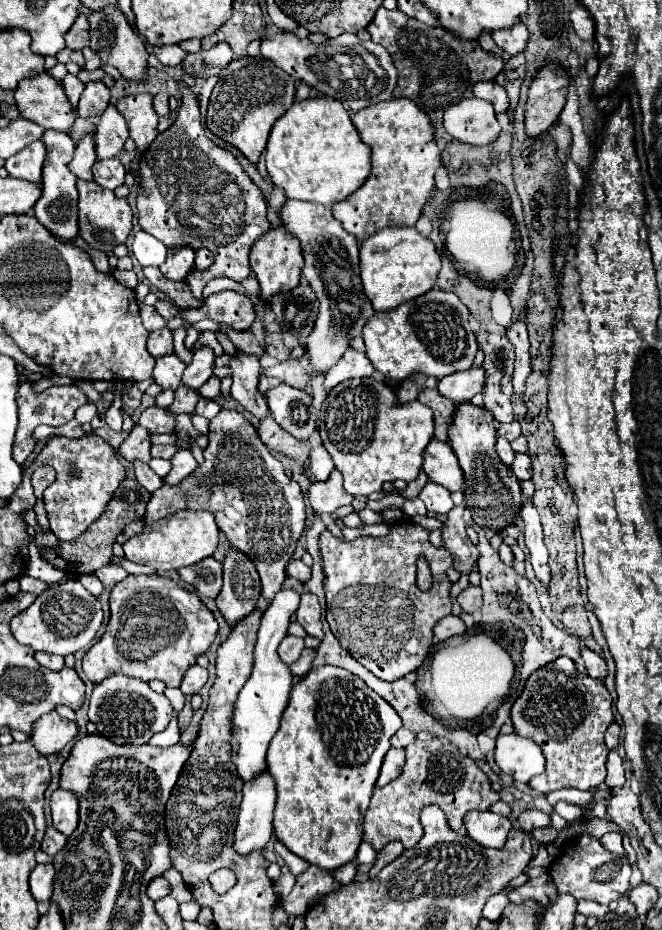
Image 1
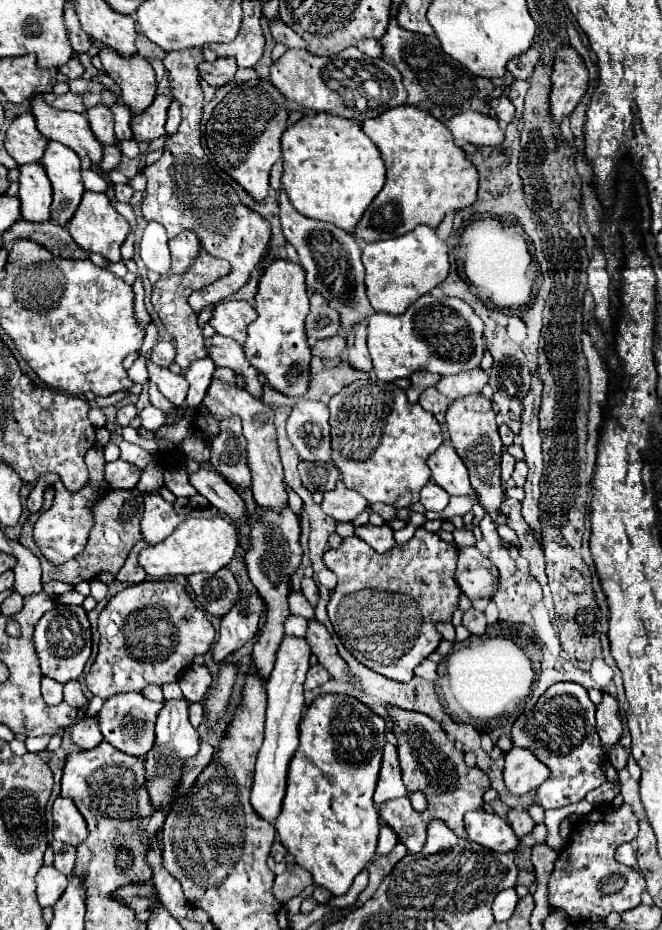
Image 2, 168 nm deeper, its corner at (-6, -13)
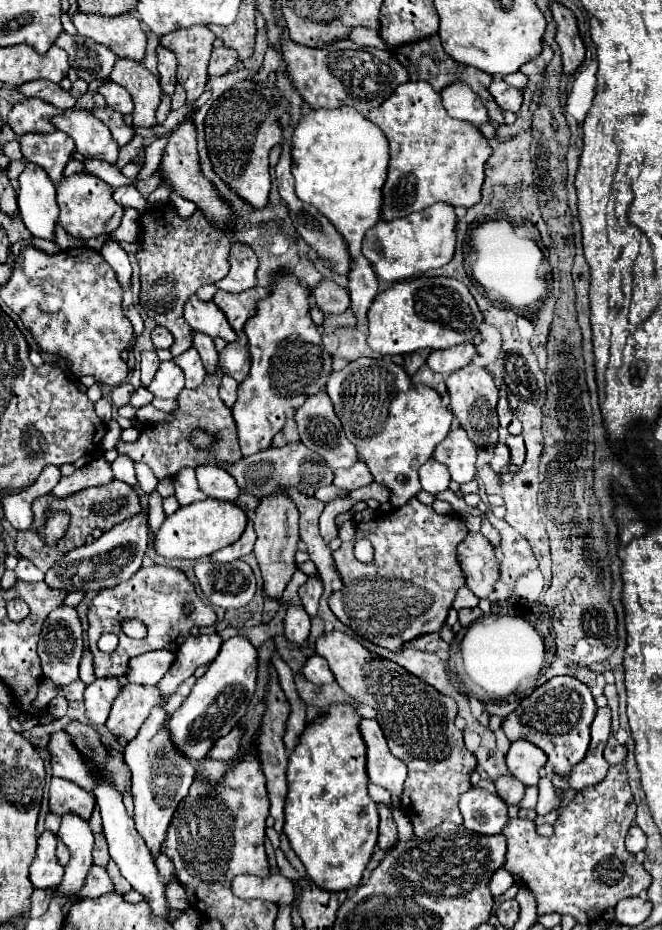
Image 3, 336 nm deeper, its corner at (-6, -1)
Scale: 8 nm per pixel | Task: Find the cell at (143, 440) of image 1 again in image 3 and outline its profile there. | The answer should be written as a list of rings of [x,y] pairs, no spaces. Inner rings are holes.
[[[99,457],[95,461],[89,461],[85,467],[77,469],[73,475],[61,477],[61,481],[51,489],[51,495],[57,495],[57,497],[73,495],[73,493],[83,491],[87,487],[107,485],[113,479],[115,477],[113,477],[113,471],[111,471],[111,463],[105,461],[105,457]]]

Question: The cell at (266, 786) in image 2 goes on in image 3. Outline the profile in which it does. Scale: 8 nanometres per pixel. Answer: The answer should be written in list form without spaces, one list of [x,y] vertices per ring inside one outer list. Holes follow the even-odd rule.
[[[289,607],[285,615],[283,635],[293,647],[303,647],[309,639],[309,615],[301,607]]]

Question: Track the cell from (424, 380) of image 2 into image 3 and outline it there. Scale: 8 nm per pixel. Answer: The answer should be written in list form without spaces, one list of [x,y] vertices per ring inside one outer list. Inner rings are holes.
[[[423,349],[423,351],[417,351],[417,353],[405,355],[405,371],[407,371],[407,375],[415,375],[417,369],[427,363],[429,353],[431,353],[429,349]]]

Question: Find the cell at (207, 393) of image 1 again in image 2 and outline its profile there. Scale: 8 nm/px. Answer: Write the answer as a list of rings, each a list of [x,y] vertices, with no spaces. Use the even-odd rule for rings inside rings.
[[[213,377],[209,391],[205,395],[203,405],[219,419],[227,419],[231,415],[239,415],[243,421],[243,435],[247,439],[247,459],[249,459],[249,469],[251,469],[251,477],[253,477],[253,499],[257,503],[257,507],[263,509],[273,509],[277,513],[281,513],[287,507],[287,491],[285,491],[285,483],[283,483],[283,465],[279,459],[279,449],[277,449],[277,431],[275,431],[275,423],[273,423],[273,411],[271,407],[267,407],[261,399],[249,395],[245,389],[219,381]]]

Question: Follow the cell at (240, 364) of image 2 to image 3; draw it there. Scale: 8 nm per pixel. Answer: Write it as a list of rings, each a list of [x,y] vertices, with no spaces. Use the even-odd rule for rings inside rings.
[[[193,295],[185,303],[185,321],[193,327],[193,331],[205,333],[211,339],[221,337],[227,343],[239,341],[239,335],[231,329],[225,313],[221,313],[221,309],[217,309],[217,305],[213,305],[213,301],[203,303]]]

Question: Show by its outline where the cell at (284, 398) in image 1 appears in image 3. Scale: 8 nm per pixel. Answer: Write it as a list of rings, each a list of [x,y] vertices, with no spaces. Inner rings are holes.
[[[319,391],[315,395],[311,395],[303,405],[301,409],[295,411],[295,421],[297,421],[297,429],[299,429],[299,435],[301,435],[301,441],[315,453],[319,453],[331,469],[341,469],[341,467],[349,467],[353,463],[359,461],[357,457],[357,451],[353,449],[353,445],[347,441],[343,429],[341,429],[341,423],[339,419],[335,417],[335,411],[333,411],[333,403],[329,399],[329,395],[325,391]]]

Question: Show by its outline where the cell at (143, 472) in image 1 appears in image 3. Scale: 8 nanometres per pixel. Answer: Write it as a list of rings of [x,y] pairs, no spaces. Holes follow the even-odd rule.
[[[141,511],[125,519],[125,523],[115,525],[109,533],[103,533],[91,545],[83,545],[69,551],[69,555],[65,555],[61,561],[57,561],[57,565],[53,565],[45,573],[47,585],[53,585],[53,589],[65,589],[65,591],[101,591],[127,581],[131,575],[137,573],[137,569],[141,567],[143,555],[147,551],[147,543],[149,543],[147,523],[149,523],[149,513]]]

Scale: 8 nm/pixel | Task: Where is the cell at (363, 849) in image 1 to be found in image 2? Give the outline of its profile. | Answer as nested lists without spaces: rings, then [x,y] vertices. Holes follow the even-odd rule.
[[[387,825],[381,827],[381,833],[379,833],[379,847],[377,847],[377,855],[385,855],[389,853],[397,843],[397,835],[393,833],[393,829],[389,829]]]

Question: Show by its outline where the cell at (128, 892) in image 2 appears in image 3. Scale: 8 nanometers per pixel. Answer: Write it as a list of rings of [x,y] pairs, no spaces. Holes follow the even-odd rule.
[[[93,865],[93,869],[89,871],[85,889],[81,889],[81,893],[77,893],[77,897],[71,903],[75,903],[81,897],[99,897],[99,895],[105,895],[105,893],[111,893],[113,889],[115,887],[113,887],[113,881],[111,881],[107,869]]]

